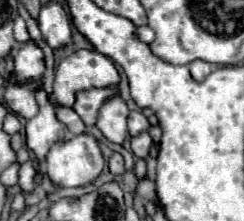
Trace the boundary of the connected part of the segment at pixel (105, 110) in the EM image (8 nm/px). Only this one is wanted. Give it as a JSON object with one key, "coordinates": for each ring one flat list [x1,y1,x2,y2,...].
{"coordinates":[[114,94,98,110,96,126,102,130,102,134,108,140,112,140,116,144,122,144,124,138,126,138,126,134,128,134,126,118,128,118,128,106,126,106,126,102,118,94]]}

